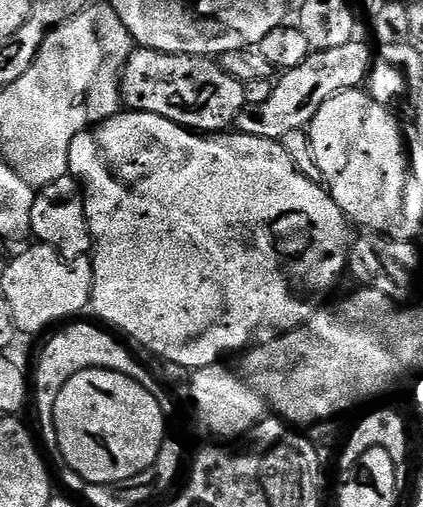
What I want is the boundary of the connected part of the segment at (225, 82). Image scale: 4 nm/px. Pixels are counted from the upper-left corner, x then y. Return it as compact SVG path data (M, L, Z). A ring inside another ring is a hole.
M135 48L126 66L122 69L122 104L135 113L160 115L186 129L195 130L203 135L214 135L226 131L237 122L240 111L247 103L243 82L236 80L224 71L217 60L208 57L193 57L183 53L161 53L155 49Z

